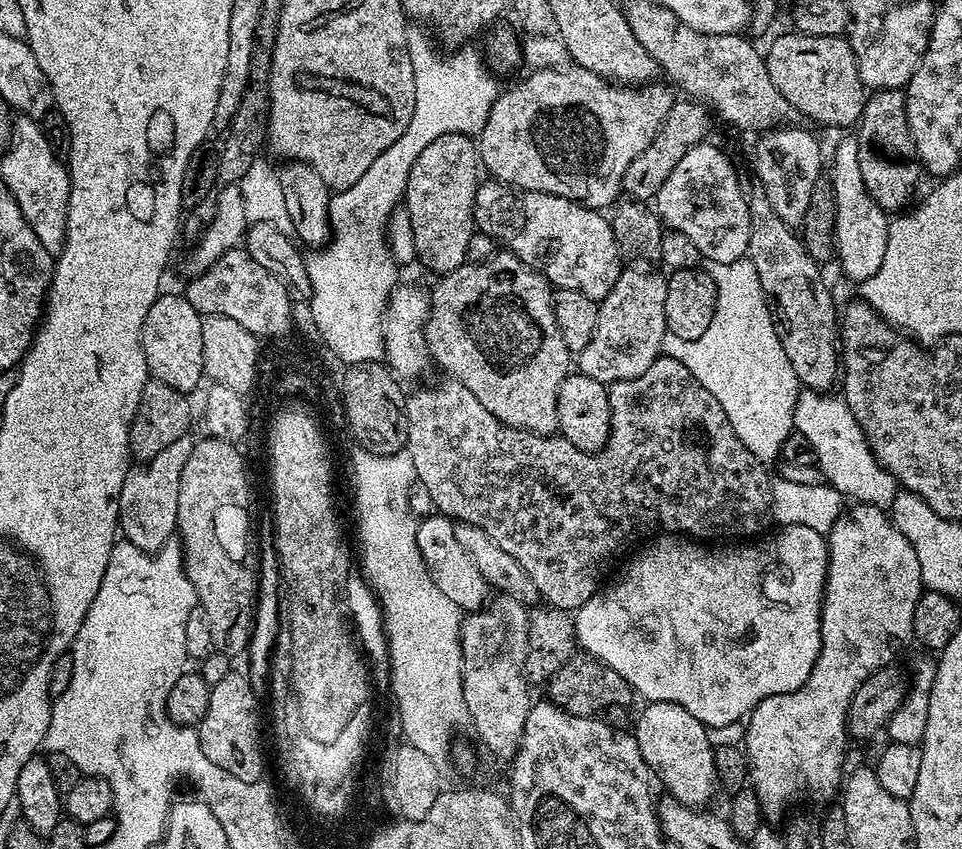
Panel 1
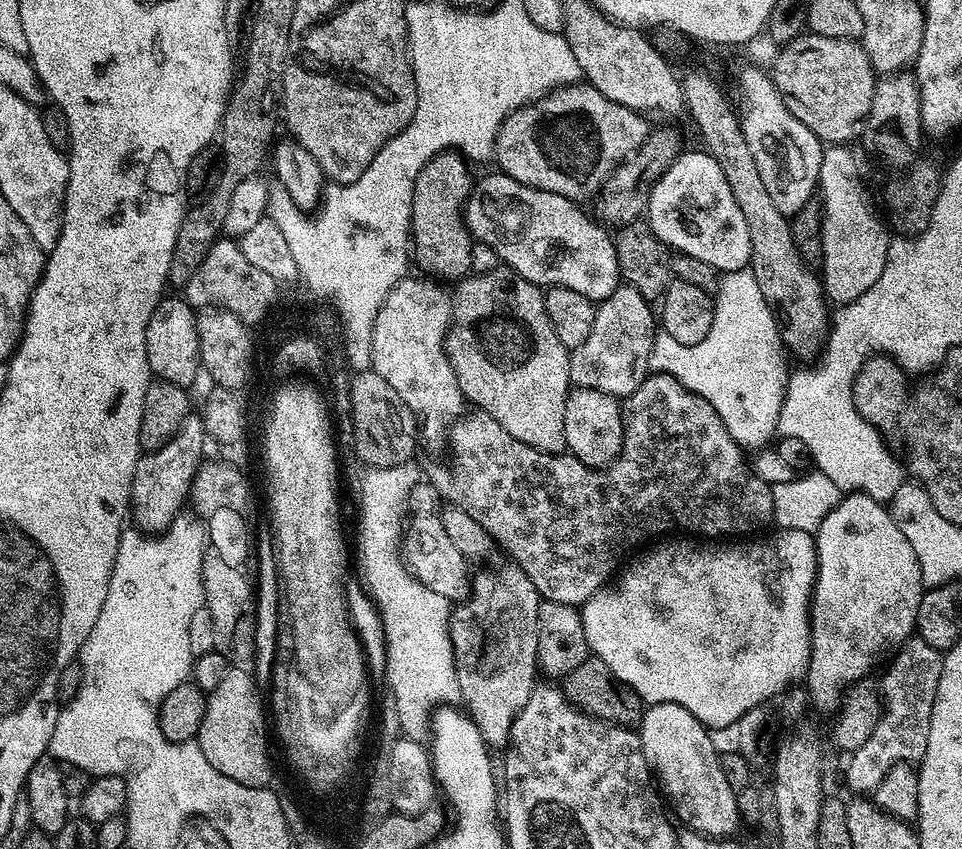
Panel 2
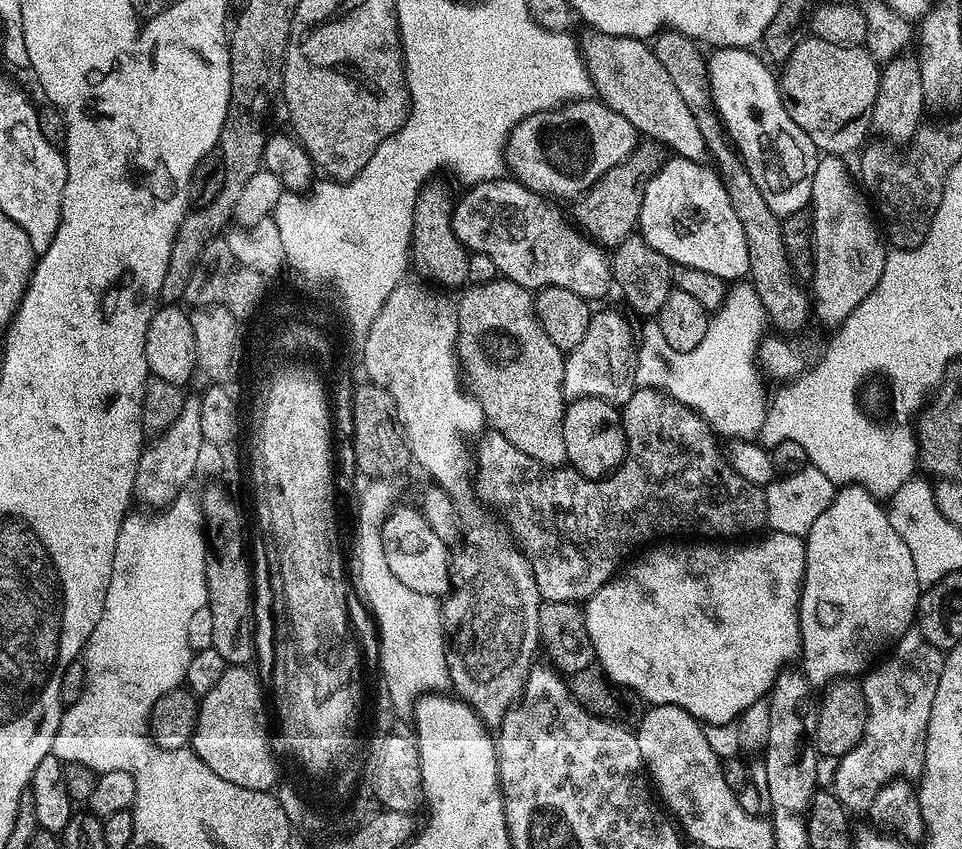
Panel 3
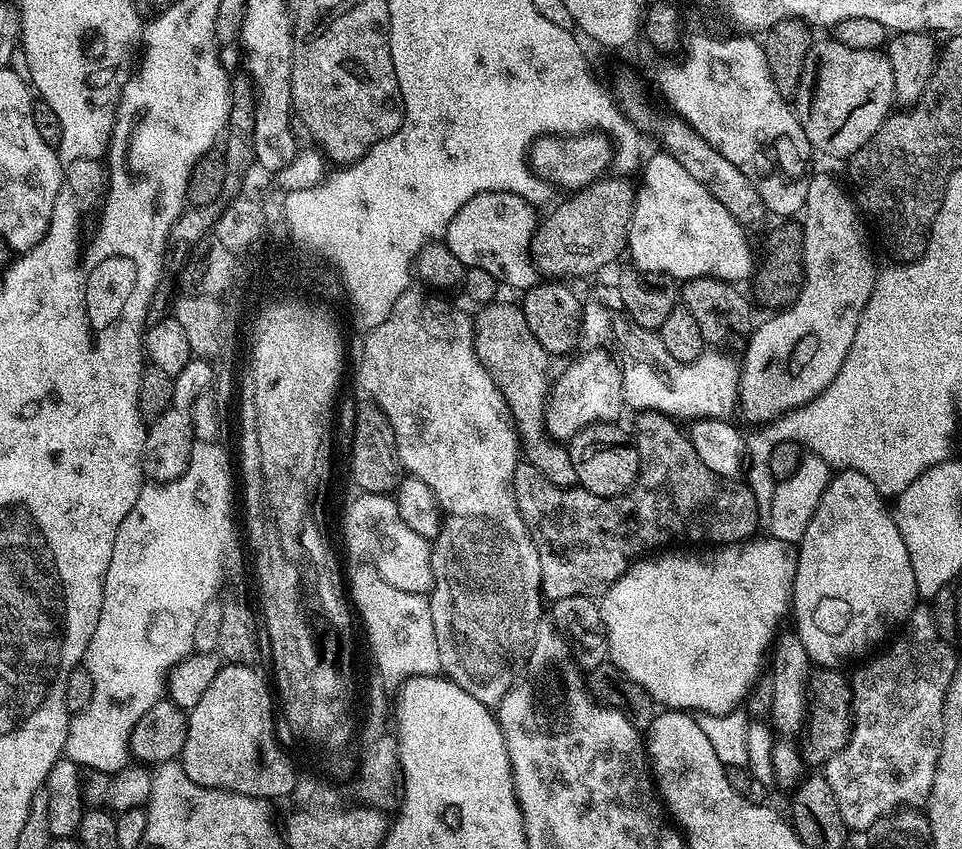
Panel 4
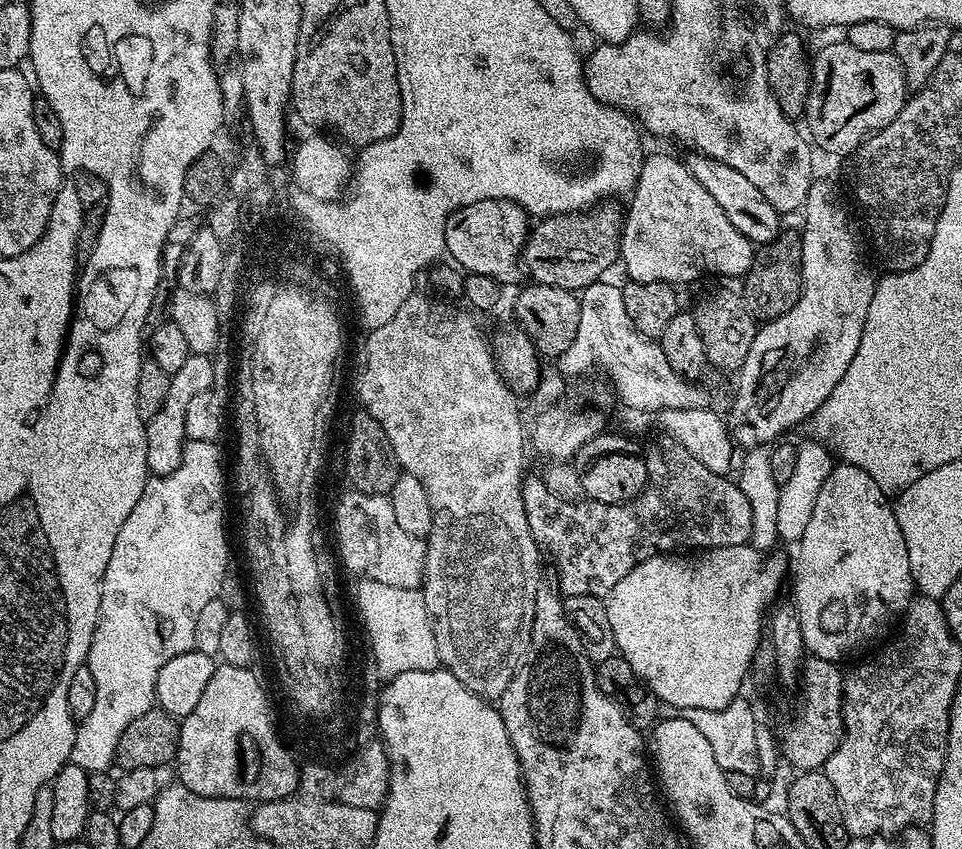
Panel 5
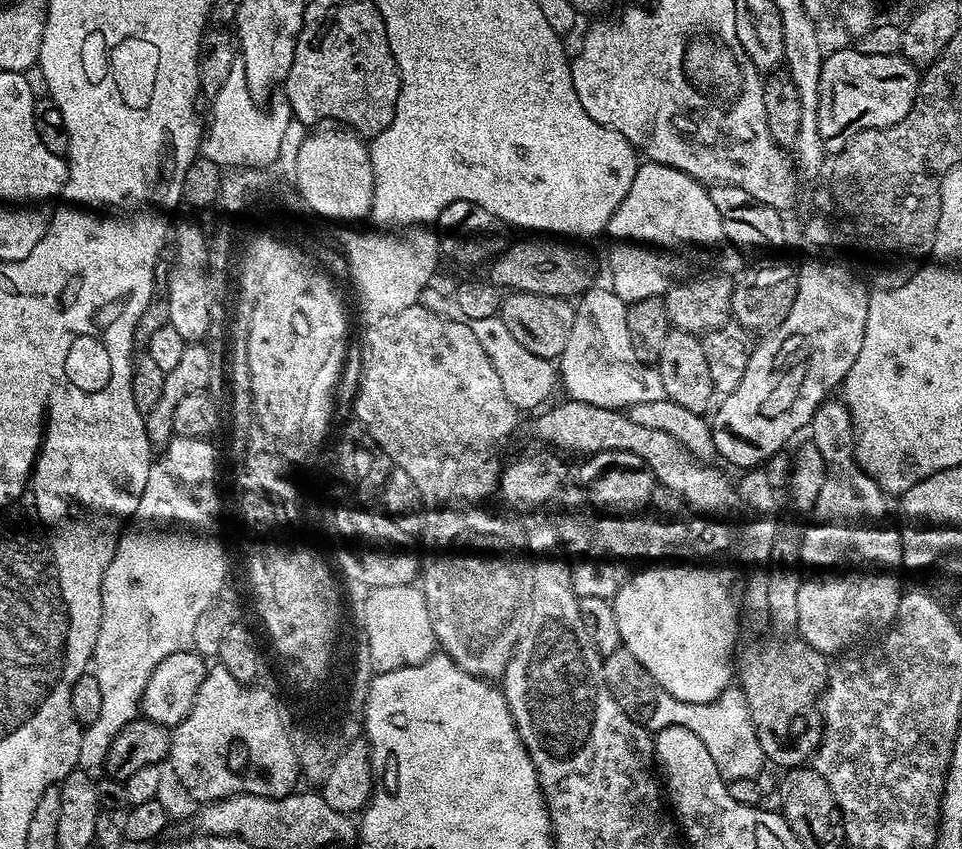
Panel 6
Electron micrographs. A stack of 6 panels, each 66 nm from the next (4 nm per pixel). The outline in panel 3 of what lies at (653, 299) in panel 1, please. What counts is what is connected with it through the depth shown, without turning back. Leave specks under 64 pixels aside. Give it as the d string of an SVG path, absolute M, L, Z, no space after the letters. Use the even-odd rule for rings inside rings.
M597 311L587 328L586 337L575 350L567 353L563 370L563 396L573 402L584 397L598 397L617 407L623 407L636 389L634 372L634 332L627 322L614 312Z

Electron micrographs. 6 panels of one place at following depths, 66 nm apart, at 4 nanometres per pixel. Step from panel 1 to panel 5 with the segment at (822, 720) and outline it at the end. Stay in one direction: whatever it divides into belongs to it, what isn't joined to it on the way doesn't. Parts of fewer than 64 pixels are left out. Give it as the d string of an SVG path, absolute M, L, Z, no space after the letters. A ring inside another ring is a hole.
M840 462L831 469L826 482L822 483L822 488L818 493L818 502L814 502L814 514L810 514L810 522L806 525L806 531L798 541L797 548L800 549L796 552L796 564L794 560L796 581L792 584L793 590L796 591L794 605L797 610L797 617L801 622L805 649L811 655L823 660L840 662L843 656L850 655L855 648L862 647L867 640L872 640L879 632L886 631L888 624L894 623L895 620L897 623L904 613L907 612L908 605L914 599L914 585L912 575L910 574L910 558L906 554L906 542L902 538L902 530L898 530L898 522L896 521L893 505L890 503L889 497L878 486L878 482L874 482L874 478L870 478L870 474L866 474L866 470L858 470L858 466Z

